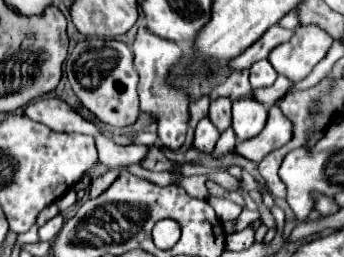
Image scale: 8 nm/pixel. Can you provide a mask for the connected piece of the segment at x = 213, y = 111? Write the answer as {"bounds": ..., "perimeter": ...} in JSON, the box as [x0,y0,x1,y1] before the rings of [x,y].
{"bounds":[210,98,232,132],"perimeter":[[[218,98],[210,104],[210,122],[214,122],[214,126],[218,128],[218,132],[224,132],[230,128],[230,106],[232,102],[228,98]]]}

